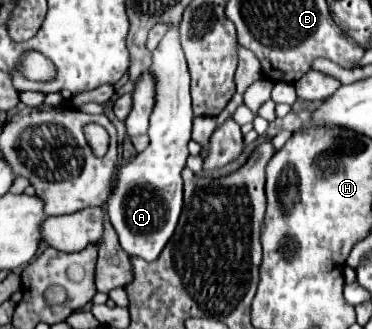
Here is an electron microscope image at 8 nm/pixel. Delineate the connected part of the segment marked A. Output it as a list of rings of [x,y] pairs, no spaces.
[[[169,24],[167,34],[159,42],[159,46],[153,50],[153,64],[149,70],[153,72],[153,78],[155,78],[155,98],[157,98],[157,104],[153,106],[153,114],[151,114],[151,126],[148,130],[151,144],[145,148],[145,152],[138,153],[133,162],[121,166],[117,180],[113,184],[113,190],[109,194],[109,200],[107,200],[107,214],[109,214],[113,228],[119,234],[119,242],[125,248],[125,252],[129,256],[141,256],[143,260],[153,262],[157,260],[163,246],[173,236],[181,208],[183,208],[181,170],[185,168],[185,160],[189,156],[187,142],[191,140],[191,124],[193,124],[193,110],[191,110],[191,96],[189,96],[189,70],[187,70],[187,62],[185,62],[181,44],[179,44],[177,26]]]

